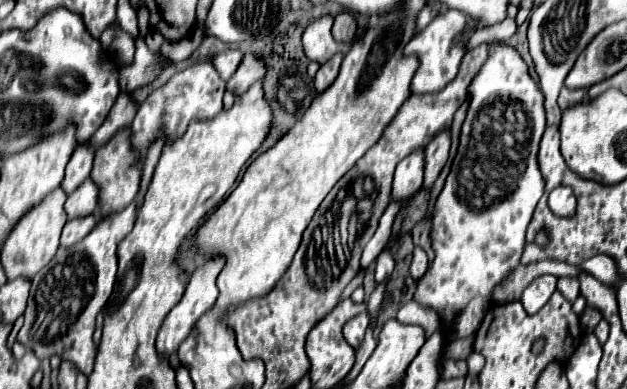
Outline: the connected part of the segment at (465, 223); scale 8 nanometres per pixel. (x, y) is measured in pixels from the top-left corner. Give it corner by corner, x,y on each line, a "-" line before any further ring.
494,41
490,45
490,53
482,65
482,71
484,73
478,73
468,85
470,105
460,133
458,153
432,211
430,241
434,261
418,279
414,291
414,301
434,309
446,333
452,331
470,299
484,297
488,303
494,303
494,289
520,265
520,257
526,247
526,227
532,219
534,207
546,191
546,181
538,167
538,149
546,131
544,93
528,73
528,65
518,49
502,41

